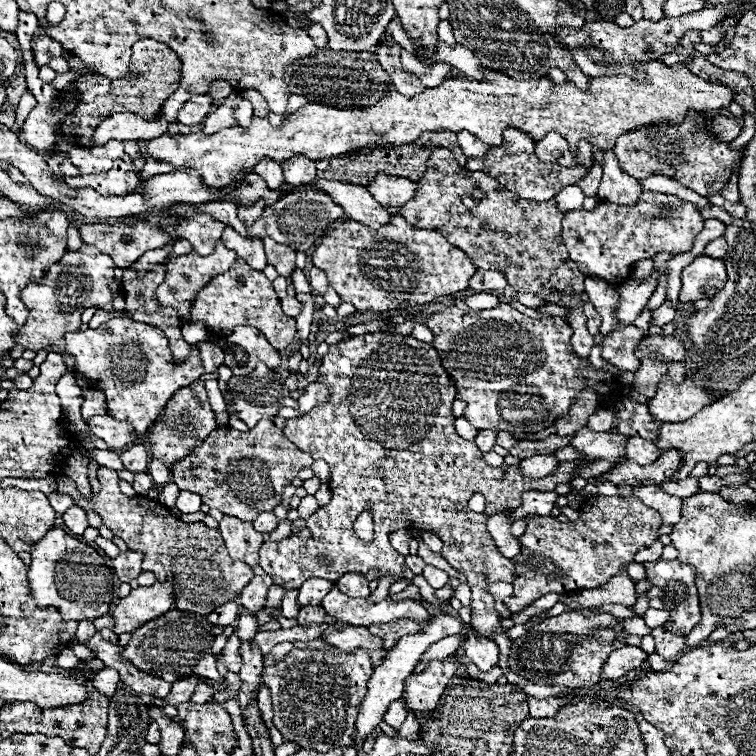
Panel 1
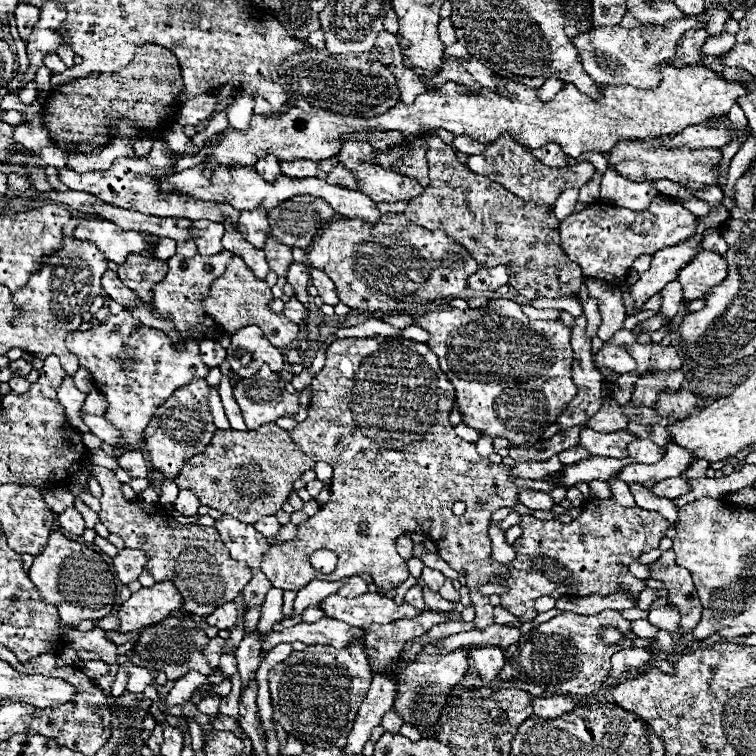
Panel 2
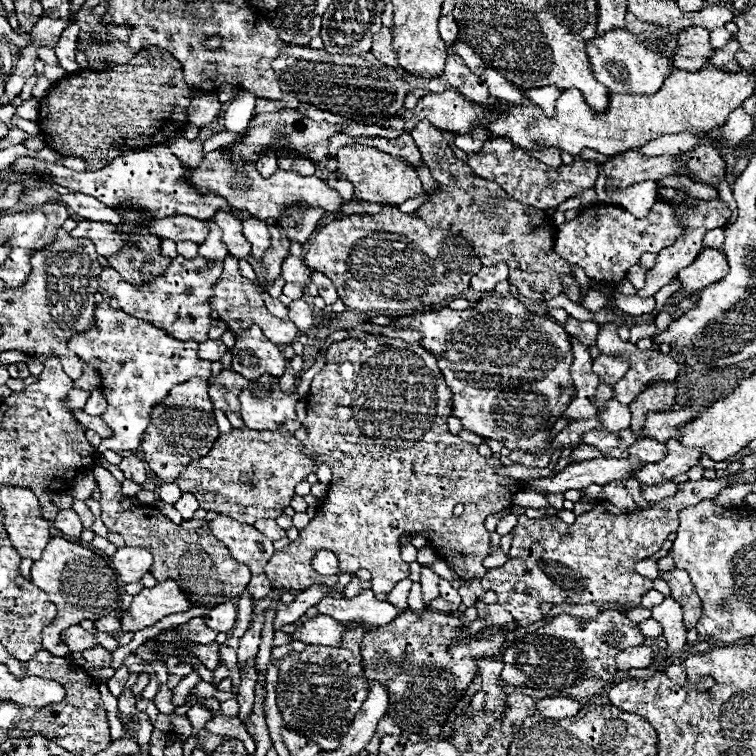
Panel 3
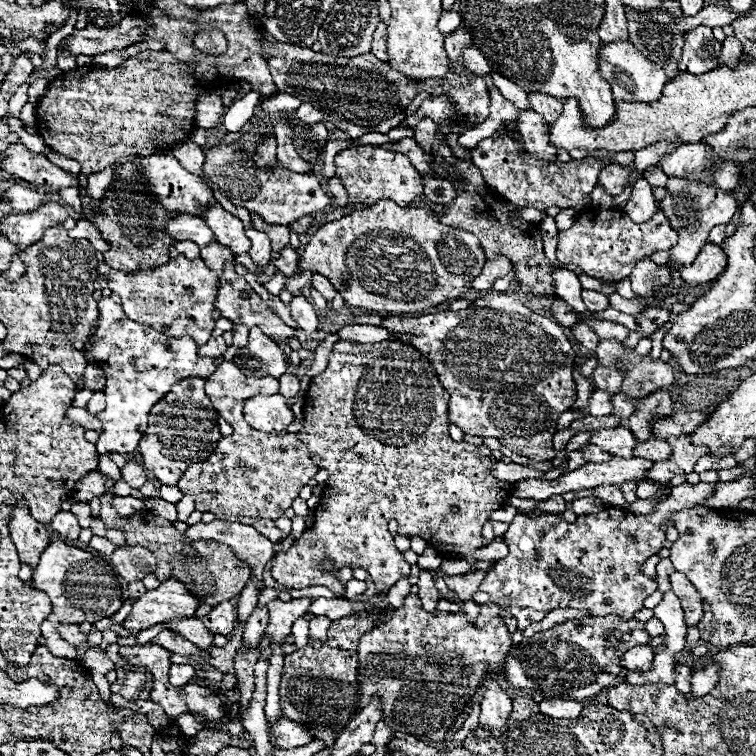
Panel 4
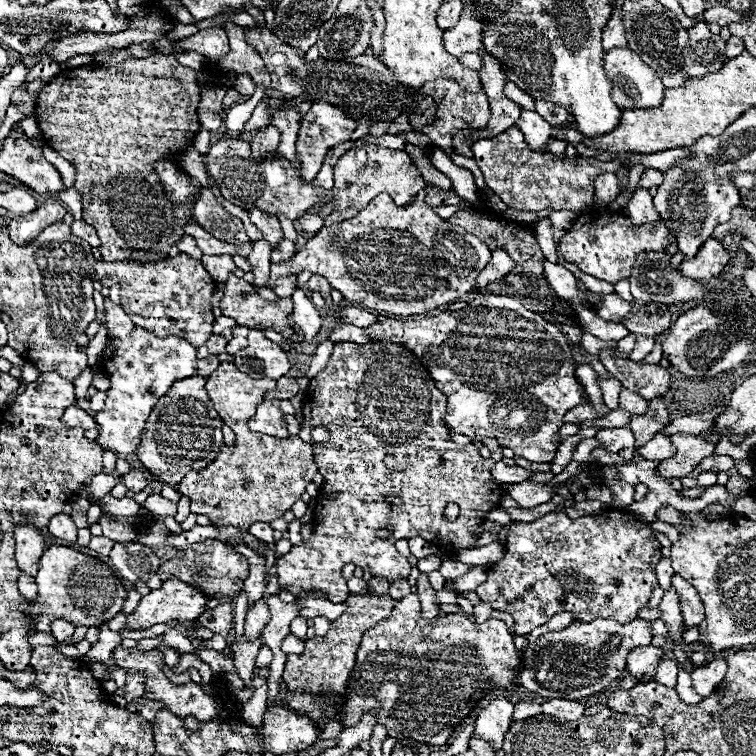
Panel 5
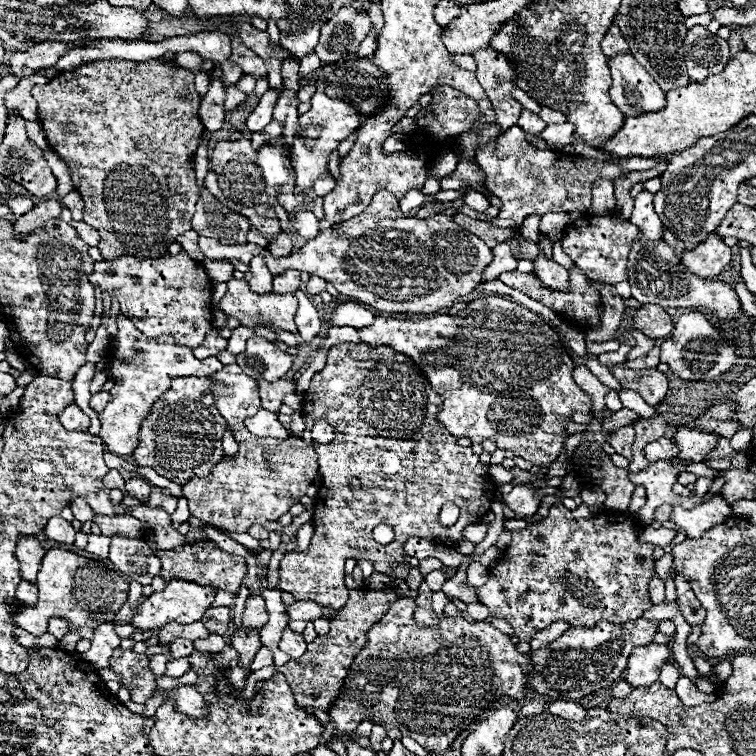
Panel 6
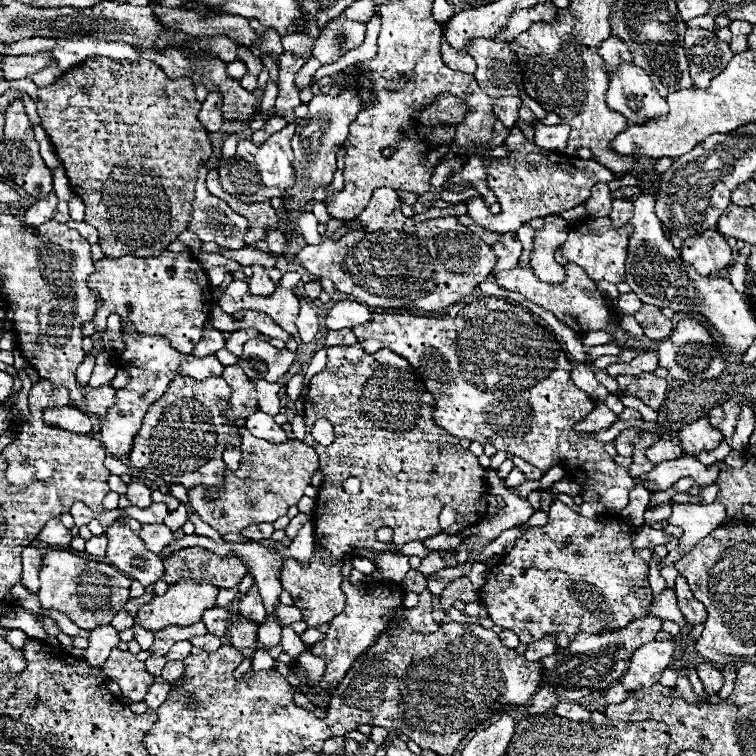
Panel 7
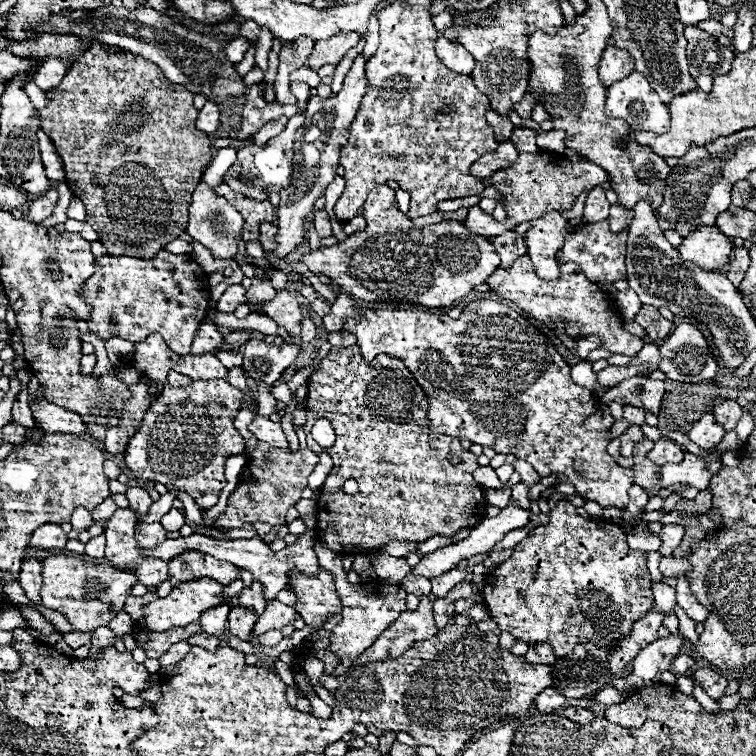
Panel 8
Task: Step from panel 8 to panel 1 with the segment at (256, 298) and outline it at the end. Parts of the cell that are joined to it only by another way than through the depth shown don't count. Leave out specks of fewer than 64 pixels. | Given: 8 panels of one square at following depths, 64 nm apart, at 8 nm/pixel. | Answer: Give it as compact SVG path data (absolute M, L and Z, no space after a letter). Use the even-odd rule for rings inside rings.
M256 202L254 206L238 208L238 218L244 222L244 226L252 226L256 220L260 220L262 212L264 212L264 202Z

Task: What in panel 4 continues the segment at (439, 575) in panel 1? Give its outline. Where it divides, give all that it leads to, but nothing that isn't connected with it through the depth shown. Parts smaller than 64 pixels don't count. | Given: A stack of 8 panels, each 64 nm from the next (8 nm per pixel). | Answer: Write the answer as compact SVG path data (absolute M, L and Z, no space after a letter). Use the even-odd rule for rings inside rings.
M422 570L420 576L418 576L418 596L422 600L422 608L430 614L436 612L436 604L440 600L440 592L434 588L434 582L432 582L432 574L428 570Z

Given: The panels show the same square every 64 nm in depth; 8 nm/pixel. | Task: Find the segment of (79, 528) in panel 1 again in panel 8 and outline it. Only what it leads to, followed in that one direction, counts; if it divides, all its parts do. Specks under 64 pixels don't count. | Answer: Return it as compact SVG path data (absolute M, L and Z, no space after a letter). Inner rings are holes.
M58 524L40 526L38 530L32 532L28 542L28 548L36 548L36 550L56 550L64 546L66 546L66 534Z

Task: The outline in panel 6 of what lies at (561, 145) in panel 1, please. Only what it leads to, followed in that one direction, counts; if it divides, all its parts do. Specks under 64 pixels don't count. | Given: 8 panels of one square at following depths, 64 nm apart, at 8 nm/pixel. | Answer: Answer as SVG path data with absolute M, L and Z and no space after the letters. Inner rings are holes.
M522 110L520 118L518 118L518 126L520 126L524 132L530 132L530 134L534 134L534 136L538 136L538 134L546 128L546 124L540 120L540 116L534 114L534 112L530 112L530 110Z

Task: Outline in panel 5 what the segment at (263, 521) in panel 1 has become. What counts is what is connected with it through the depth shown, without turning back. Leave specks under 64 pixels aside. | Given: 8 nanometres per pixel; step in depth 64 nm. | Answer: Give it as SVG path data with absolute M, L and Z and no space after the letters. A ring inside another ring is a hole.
M254 522L254 526L250 526L248 532L250 532L252 536L256 536L258 540L262 540L262 542L274 544L274 538L272 538L272 532L274 532L274 530L270 528L268 522Z

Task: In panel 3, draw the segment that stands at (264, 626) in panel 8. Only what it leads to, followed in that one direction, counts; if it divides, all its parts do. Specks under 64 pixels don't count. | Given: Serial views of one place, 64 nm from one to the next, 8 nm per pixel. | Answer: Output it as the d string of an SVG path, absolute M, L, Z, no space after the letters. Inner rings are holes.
M372 589L356 598L330 598L324 596L316 606L318 614L332 616L338 622L366 622L370 628L390 624L402 610L386 600L376 600Z

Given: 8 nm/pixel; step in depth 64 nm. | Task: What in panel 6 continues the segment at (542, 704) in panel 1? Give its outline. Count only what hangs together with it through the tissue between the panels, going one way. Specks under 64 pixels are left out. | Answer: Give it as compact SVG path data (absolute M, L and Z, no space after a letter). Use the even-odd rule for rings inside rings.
M570 700L550 702L548 704L548 712L556 714L556 716L562 716L566 720L572 720L572 722L582 722L586 718L586 708L582 708L576 702L570 702Z

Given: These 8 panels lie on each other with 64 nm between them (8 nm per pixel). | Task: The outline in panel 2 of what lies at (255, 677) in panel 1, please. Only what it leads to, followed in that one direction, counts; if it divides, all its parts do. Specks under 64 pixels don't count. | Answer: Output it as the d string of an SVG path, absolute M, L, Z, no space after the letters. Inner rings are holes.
M256 628L244 636L244 640L240 642L240 646L236 650L238 672L242 676L242 688L246 688L250 678L256 674L256 670L260 666L260 652L262 652L262 644L260 644L260 632Z

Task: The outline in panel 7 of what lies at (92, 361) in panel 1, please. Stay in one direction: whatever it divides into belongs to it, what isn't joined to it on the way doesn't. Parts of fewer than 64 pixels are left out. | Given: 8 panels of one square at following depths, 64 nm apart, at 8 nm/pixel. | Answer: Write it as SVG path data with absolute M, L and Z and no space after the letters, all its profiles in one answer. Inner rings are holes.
M130 328L128 332L122 334L122 338L126 342L126 350L118 356L118 364L130 374L130 380L126 388L116 392L118 402L108 410L108 416L102 420L102 432L100 432L102 446L106 448L108 454L114 456L126 456L132 450L132 440L142 426L142 418L148 406L168 390L170 378L174 374L204 380L204 378L220 376L224 372L224 366L218 362L216 356L194 358L192 354L178 354L178 350L174 350L162 336L142 336L142 334L134 334L134 328Z

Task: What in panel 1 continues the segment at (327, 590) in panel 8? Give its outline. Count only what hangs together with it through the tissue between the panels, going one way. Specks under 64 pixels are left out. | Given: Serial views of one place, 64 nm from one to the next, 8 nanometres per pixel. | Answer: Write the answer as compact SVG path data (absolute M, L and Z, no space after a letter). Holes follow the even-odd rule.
M366 334L366 336L350 336L334 346L330 346L328 354L322 358L320 376L318 380L328 388L328 400L326 404L314 406L308 414L302 418L288 420L284 434L294 442L302 452L308 452L314 460L324 460L330 464L332 476L330 476L330 492L332 500L318 508L312 516L304 520L292 522L292 536L280 542L264 542L260 550L260 566L264 572L274 580L274 584L284 586L286 590L300 588L308 578L326 578L336 582L344 574L366 574L368 570L380 570L376 580L382 580L384 576L392 576L392 582L398 582L404 578L404 556L392 548L390 534L396 530L428 530L434 532L442 540L442 556L466 576L468 586L472 588L472 622L470 626L480 634L494 636L494 642L500 646L500 668L508 680L508 684L518 686L528 696L534 698L570 698L574 690L566 690L560 686L546 686L546 684L534 684L522 676L514 676L510 668L506 666L508 652L510 652L510 640L504 634L504 628L500 624L498 612L494 608L494 596L486 592L486 586L492 582L512 582L514 580L514 566L512 560L502 558L498 554L498 548L492 540L492 536L486 530L486 522L492 514L508 508L518 508L522 504L522 492L538 490L538 492L552 492L558 484L572 480L572 470L582 466L586 460L574 460L574 462L560 462L560 466L546 478L526 478L520 474L518 466L502 464L498 468L488 466L482 460L482 452L474 442L468 442L460 438L454 430L454 418L452 418L452 402L456 400L456 386L448 378L446 370L440 364L438 352L412 336L400 336L400 334ZM474 494L482 494L486 498L484 512L472 512L470 508L464 508L462 512L456 512L452 506L462 504L468 506L468 500ZM364 512L372 512L374 520L374 540L362 542L354 534L354 522ZM308 528L310 538L304 542L298 538L300 530ZM324 554L330 558L330 566L320 566L318 556Z

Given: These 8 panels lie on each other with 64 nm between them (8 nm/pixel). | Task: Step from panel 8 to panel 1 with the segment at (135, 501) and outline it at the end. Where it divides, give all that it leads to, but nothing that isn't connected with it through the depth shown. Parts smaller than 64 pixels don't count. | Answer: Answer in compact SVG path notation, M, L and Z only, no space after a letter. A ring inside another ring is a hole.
M142 444L132 446L126 452L122 452L120 460L122 460L124 468L130 470L130 472L134 472L134 474L148 472L148 454L146 454L146 448Z

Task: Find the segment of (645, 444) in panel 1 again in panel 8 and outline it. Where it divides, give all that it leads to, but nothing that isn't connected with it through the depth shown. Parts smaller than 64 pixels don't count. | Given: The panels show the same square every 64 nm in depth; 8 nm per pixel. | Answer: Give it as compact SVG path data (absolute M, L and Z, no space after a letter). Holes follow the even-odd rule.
M662 438L662 440L658 440L658 442L654 444L654 448L648 452L648 458L650 458L656 466L664 466L666 462L682 462L684 450L682 450L678 444Z

